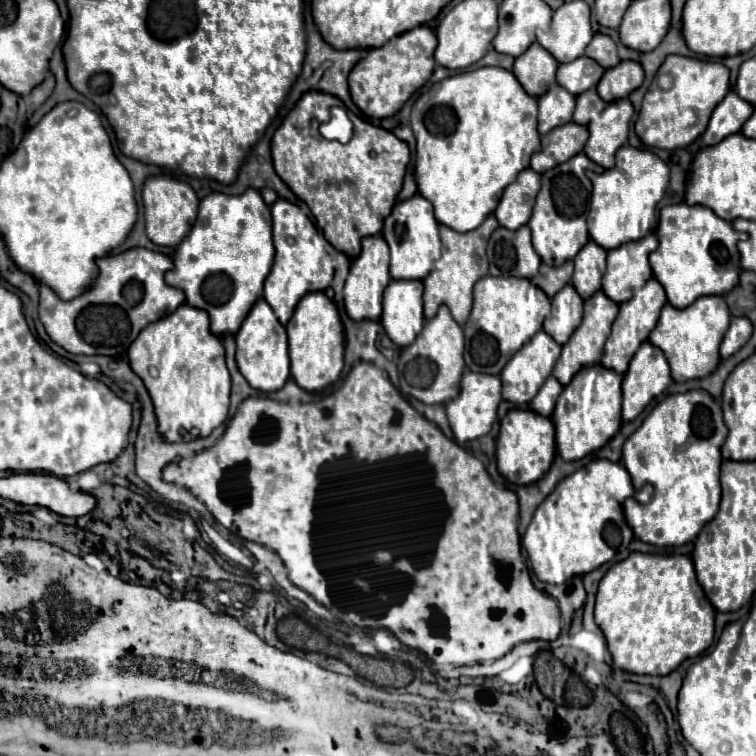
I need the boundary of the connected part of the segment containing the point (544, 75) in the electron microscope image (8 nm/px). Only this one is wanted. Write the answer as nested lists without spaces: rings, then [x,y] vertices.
[[[532,43],[514,61],[512,73],[516,75],[516,79],[520,75],[518,81],[528,95],[540,97],[556,81],[556,69],[558,69],[558,61],[552,57],[552,53],[546,51],[542,45]]]

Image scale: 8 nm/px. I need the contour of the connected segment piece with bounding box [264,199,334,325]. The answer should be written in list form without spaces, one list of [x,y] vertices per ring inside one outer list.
[[[278,199],[272,205],[272,219],[274,219],[274,265],[270,275],[264,281],[264,299],[274,309],[276,317],[282,321],[282,325],[288,323],[296,303],[310,291],[324,291],[330,287],[334,277],[334,265],[330,261],[330,255],[324,249],[324,237],[318,233],[314,223],[300,211],[298,205]]]

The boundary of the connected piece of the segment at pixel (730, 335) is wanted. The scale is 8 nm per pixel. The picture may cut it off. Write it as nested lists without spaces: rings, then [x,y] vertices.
[[[732,317],[730,327],[720,345],[722,359],[728,359],[730,355],[734,355],[750,339],[750,335],[752,335],[752,323],[746,317]]]

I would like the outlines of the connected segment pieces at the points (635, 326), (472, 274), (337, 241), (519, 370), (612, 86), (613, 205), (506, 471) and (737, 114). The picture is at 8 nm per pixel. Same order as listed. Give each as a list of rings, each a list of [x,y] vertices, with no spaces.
[[[654,277],[648,279],[642,289],[636,289],[632,299],[620,303],[620,311],[618,311],[618,317],[612,325],[612,333],[610,333],[610,337],[606,339],[606,345],[604,345],[601,364],[606,365],[608,369],[614,369],[620,375],[624,375],[630,359],[634,357],[638,347],[648,339],[650,331],[654,329],[662,305],[666,305],[666,293],[664,293],[664,287],[660,285],[660,281],[654,279]]]
[[[494,215],[486,217],[486,221],[468,233],[458,233],[446,225],[440,225],[440,239],[442,239],[442,257],[436,261],[434,271],[424,279],[423,312],[426,319],[434,317],[440,305],[448,305],[456,323],[464,325],[470,309],[472,309],[472,287],[474,283],[488,275],[488,261],[486,261],[486,243],[492,231],[498,227]]]
[[[306,91],[296,105],[288,111],[284,117],[282,125],[276,129],[272,137],[272,163],[280,179],[310,207],[320,231],[328,239],[328,243],[346,253],[348,257],[358,257],[360,253],[360,241],[362,237],[368,235],[378,235],[382,231],[382,221],[390,215],[392,205],[396,203],[398,191],[402,189],[402,179],[406,173],[406,165],[410,161],[410,149],[404,141],[400,141],[394,133],[374,127],[362,119],[356,121],[354,125],[354,135],[352,139],[342,145],[336,141],[326,141],[318,133],[318,125],[322,121],[328,121],[330,117],[330,107],[332,105],[342,105],[342,101],[334,95],[322,93],[322,91]]]
[[[538,331],[526,345],[522,345],[520,351],[514,353],[514,357],[502,369],[502,373],[500,373],[500,377],[502,377],[502,397],[506,401],[516,403],[516,405],[530,403],[534,399],[536,391],[540,389],[542,381],[546,381],[546,377],[552,373],[552,367],[554,367],[556,359],[560,357],[560,349],[562,347],[546,331]]]
[[[620,61],[616,67],[606,69],[598,83],[598,95],[610,103],[628,97],[644,81],[644,69],[638,61]]]
[[[624,145],[616,153],[616,165],[594,179],[590,197],[588,233],[604,249],[616,249],[622,241],[636,241],[656,227],[656,205],[668,187],[668,165],[648,149]]]
[[[510,409],[500,421],[500,435],[496,443],[498,471],[516,485],[528,485],[538,481],[552,465],[556,455],[554,425],[548,417],[534,413],[532,409]]]
[[[730,91],[718,103],[718,107],[710,117],[710,123],[702,135],[704,145],[716,145],[718,141],[722,141],[722,137],[728,137],[730,133],[738,133],[752,111],[754,107],[748,101],[740,99],[734,91]]]

